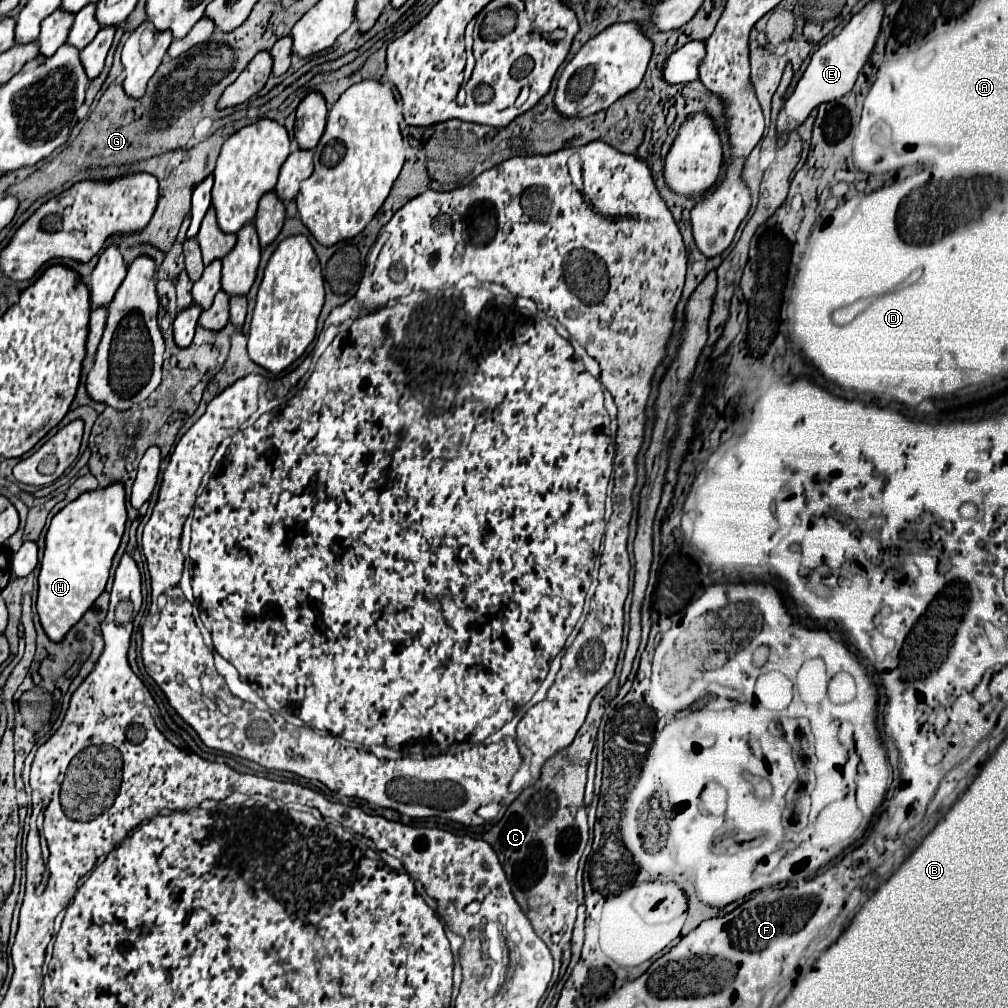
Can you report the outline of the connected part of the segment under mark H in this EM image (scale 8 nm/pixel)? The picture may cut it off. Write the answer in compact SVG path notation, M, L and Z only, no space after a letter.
M119 480L105 488L81 494L77 500L69 502L53 516L41 558L37 598L39 620L51 640L63 640L69 628L105 590L111 560L121 544L125 520L125 484Z

